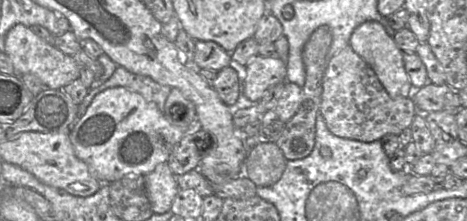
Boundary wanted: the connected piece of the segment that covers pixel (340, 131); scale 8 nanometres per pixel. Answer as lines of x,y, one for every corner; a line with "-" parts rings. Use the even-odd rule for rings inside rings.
350,45
330,59
322,79
319,113
335,136
366,143
380,141
387,134
398,136
410,127
417,112
410,97
390,96
373,69

